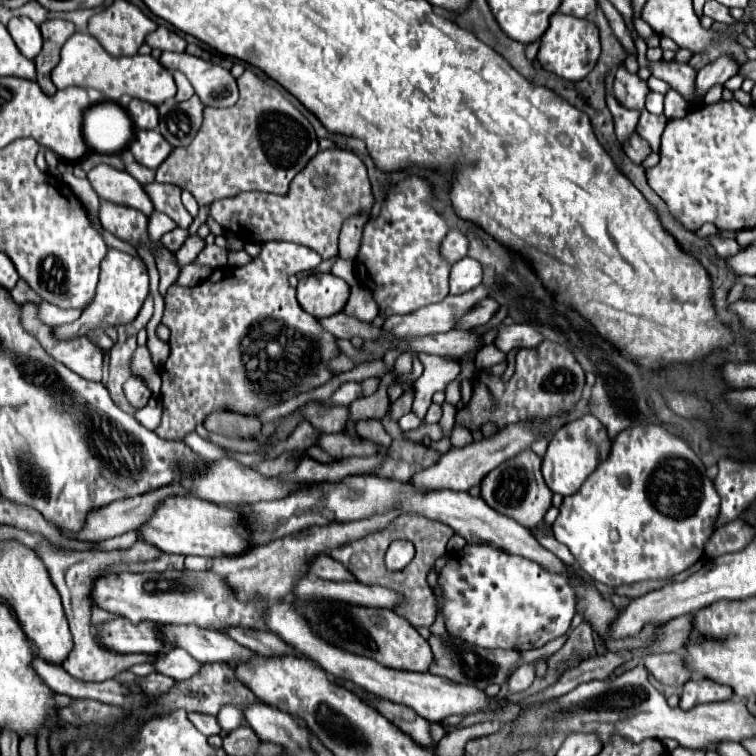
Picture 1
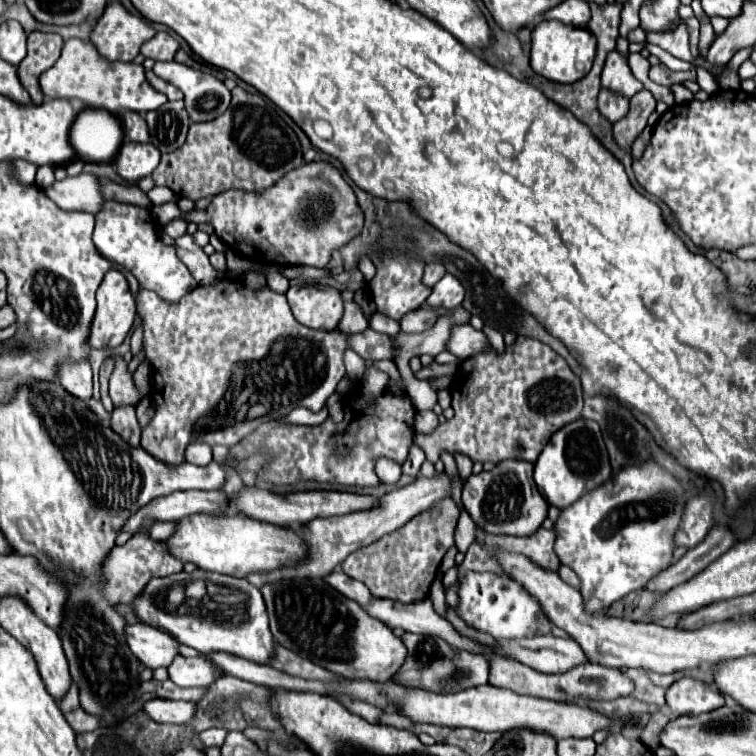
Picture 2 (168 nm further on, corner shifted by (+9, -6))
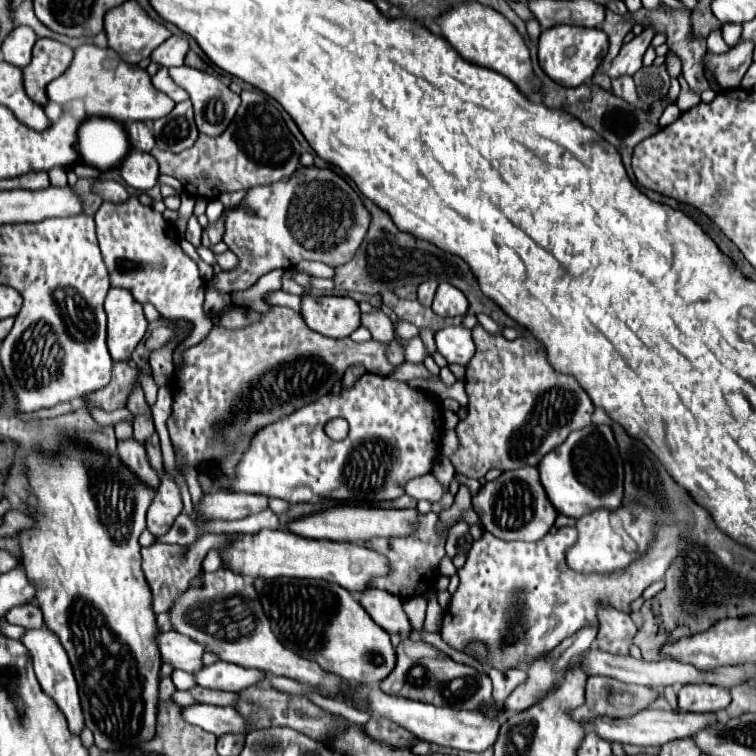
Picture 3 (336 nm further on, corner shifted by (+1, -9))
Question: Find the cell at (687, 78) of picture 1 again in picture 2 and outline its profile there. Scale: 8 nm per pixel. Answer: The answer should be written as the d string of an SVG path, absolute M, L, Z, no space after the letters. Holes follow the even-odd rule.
M673 84L673 86L669 86L669 88L671 88L673 96L675 96L675 104L683 104L683 100L695 98L693 92L691 92L687 86L683 86L683 84Z

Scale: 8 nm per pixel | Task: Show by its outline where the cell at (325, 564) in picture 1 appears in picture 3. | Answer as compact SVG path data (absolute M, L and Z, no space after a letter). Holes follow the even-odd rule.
M367 589L363 593L357 593L357 599L365 607L369 617L389 635L399 633L401 639L409 639L413 627L403 611L403 603L399 597L381 589Z

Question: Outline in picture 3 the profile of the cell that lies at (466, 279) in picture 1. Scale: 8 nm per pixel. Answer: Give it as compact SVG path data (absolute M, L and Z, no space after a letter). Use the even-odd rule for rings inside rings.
M439 283L431 309L433 309L433 313L437 313L441 317L465 315L467 313L467 299L451 283Z

